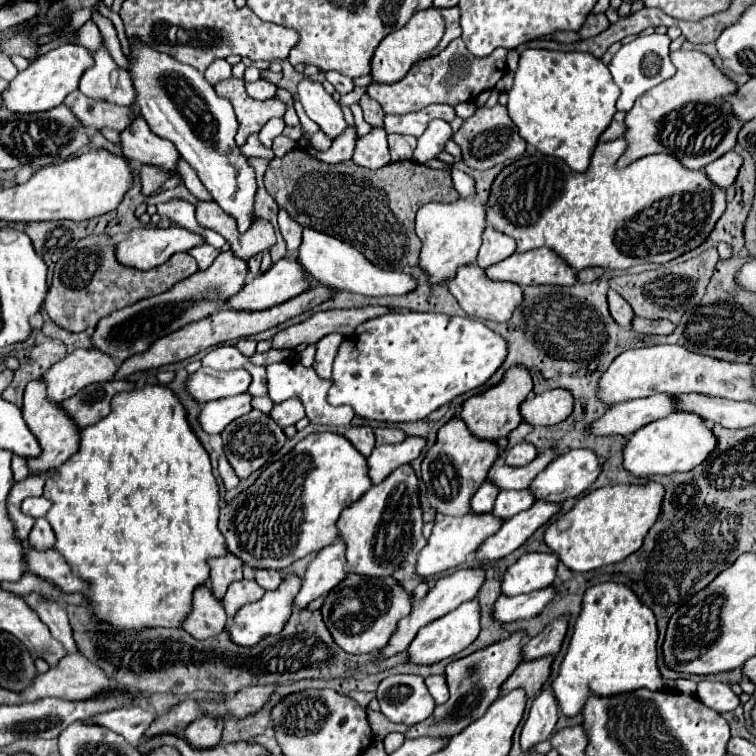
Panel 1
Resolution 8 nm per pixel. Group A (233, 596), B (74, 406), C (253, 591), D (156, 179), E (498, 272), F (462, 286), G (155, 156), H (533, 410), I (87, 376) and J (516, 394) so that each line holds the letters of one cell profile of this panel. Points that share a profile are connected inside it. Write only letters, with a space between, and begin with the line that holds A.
A C
B
D
E
F
G
H
I
J

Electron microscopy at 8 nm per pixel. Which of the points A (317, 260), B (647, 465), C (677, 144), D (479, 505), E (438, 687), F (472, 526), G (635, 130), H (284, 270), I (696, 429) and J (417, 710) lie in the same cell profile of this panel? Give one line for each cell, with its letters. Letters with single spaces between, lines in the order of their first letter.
A
B I
C G
D
E
F
H
J

